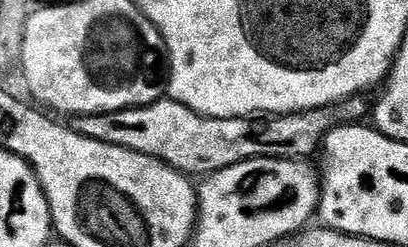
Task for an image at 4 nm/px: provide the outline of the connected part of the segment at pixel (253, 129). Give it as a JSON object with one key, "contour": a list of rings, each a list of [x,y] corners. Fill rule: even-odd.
{"contour":[[[165,96],[159,102],[149,106],[136,106],[132,110],[116,110],[113,114],[82,114],[73,117],[70,128],[78,132],[78,136],[86,136],[90,140],[98,140],[106,144],[121,146],[139,154],[162,160],[167,166],[173,166],[185,176],[200,174],[207,176],[222,168],[230,168],[234,164],[242,164],[255,158],[273,158],[274,160],[290,160],[299,162],[311,159],[311,154],[321,149],[328,131],[353,121],[356,114],[355,101],[345,100],[334,106],[326,106],[322,110],[305,110],[299,114],[278,114],[267,119],[263,126],[259,117],[251,118],[203,118],[171,96]]]}

